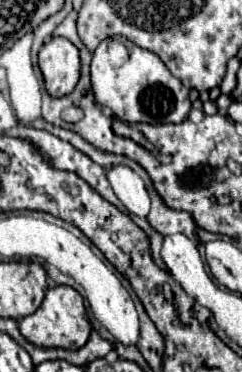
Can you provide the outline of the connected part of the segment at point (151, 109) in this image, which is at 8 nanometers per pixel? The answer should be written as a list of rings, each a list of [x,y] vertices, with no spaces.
[[[121,35],[107,37],[93,53],[91,83],[95,101],[107,105],[127,123],[181,123],[191,109],[189,89],[151,51],[137,47]]]

